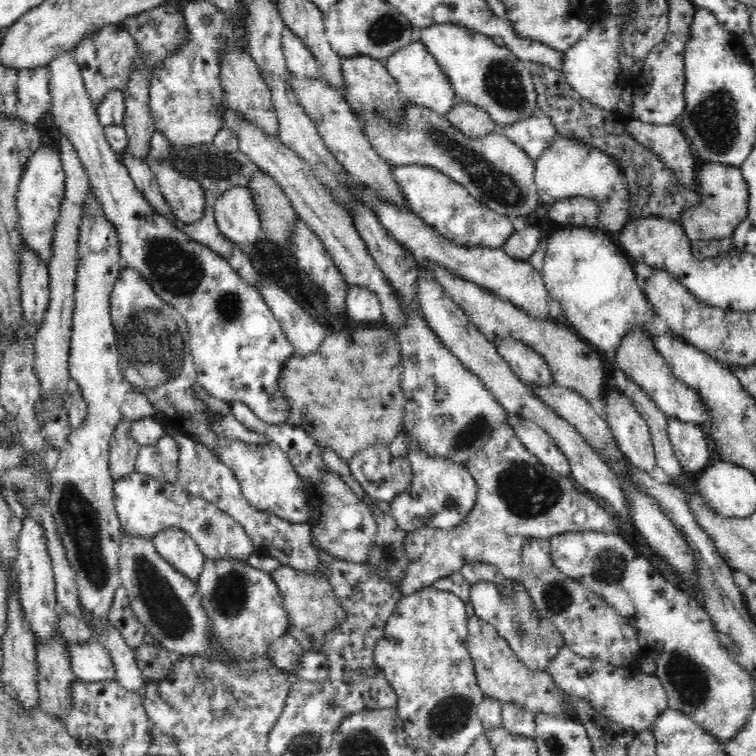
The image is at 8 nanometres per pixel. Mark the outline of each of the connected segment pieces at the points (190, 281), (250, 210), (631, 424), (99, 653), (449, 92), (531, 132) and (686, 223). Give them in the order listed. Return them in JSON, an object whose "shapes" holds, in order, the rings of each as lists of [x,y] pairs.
{"shapes":[[[[72,51],[61,54],[48,64],[50,71],[50,92],[52,95],[51,112],[61,134],[68,137],[74,145],[83,167],[86,169],[91,190],[95,199],[102,205],[105,217],[114,225],[118,233],[120,264],[122,271],[136,269],[152,291],[174,307],[186,321],[190,330],[190,354],[194,356],[197,382],[208,395],[232,404],[234,401],[246,404],[259,419],[268,424],[286,423],[290,407],[280,392],[279,378],[281,366],[294,353],[294,345],[287,340],[274,313],[266,305],[264,298],[255,286],[242,279],[229,262],[223,260],[205,244],[192,240],[176,224],[154,211],[148,199],[136,188],[126,166],[121,161],[121,154],[112,150],[99,121],[96,107],[86,91],[81,70],[75,62]]],[[[247,187],[223,192],[214,203],[214,214],[219,231],[230,242],[246,248],[260,240],[260,217]]],[[[610,389],[606,396],[606,421],[621,454],[632,467],[650,472],[657,462],[648,423],[620,390]]],[[[95,639],[84,644],[68,646],[70,666],[78,679],[84,682],[115,680],[116,669],[110,653]]],[[[414,39],[410,44],[399,48],[385,64],[390,75],[396,79],[399,92],[406,103],[421,104],[440,116],[446,116],[456,103],[455,92],[446,73],[422,41]]],[[[539,113],[510,126],[500,126],[497,130],[524,149],[532,160],[538,160],[544,154],[558,133],[551,118]]],[[[704,163],[697,168],[695,190],[700,195],[700,204],[682,210],[683,229],[690,242],[720,240],[732,236],[735,228],[746,218],[749,192],[740,167],[722,163]]]]}

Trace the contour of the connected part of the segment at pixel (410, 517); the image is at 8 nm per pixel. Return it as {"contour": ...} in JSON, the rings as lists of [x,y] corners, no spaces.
{"contour":[[[413,438],[409,446],[405,457],[411,462],[411,483],[390,502],[390,513],[397,525],[408,532],[426,527],[450,530],[458,526],[470,514],[477,497],[477,484],[470,471],[458,462],[428,455],[416,448],[418,443]]]}

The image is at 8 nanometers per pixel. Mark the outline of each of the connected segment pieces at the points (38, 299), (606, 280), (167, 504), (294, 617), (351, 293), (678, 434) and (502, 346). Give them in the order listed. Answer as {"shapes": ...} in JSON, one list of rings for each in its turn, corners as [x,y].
{"shapes":[[[[25,242],[22,243],[21,254],[20,291],[22,291],[23,316],[40,330],[44,315],[50,306],[50,274],[47,262],[32,252]]],[[[563,226],[559,227],[555,231],[551,232],[548,235],[547,247],[545,252],[545,258],[543,261],[543,269],[540,271],[541,278],[545,283],[545,288],[550,293],[550,296],[554,300],[557,300],[560,303],[562,308],[562,320],[568,324],[578,336],[589,343],[594,349],[598,351],[616,351],[616,348],[620,346],[620,342],[630,333],[633,332],[637,327],[642,329],[642,332],[648,333],[648,335],[653,336],[654,334],[654,320],[657,319],[657,313],[654,311],[651,303],[648,301],[647,296],[642,291],[642,288],[638,286],[636,280],[636,274],[632,270],[632,264],[625,255],[625,253],[619,248],[619,245],[616,243],[616,240],[611,239],[611,234],[606,232],[602,228],[596,227],[574,227],[574,226]]],[[[134,471],[114,484],[113,493],[115,509],[124,535],[153,540],[160,530],[179,528],[190,534],[206,559],[246,561],[255,552],[250,537],[236,520],[222,512],[215,504],[202,497],[192,496],[177,482],[160,481]]],[[[318,564],[316,572],[300,572],[288,566],[280,565],[271,572],[272,578],[279,588],[283,598],[283,605],[288,613],[288,633],[292,635],[304,651],[319,652],[328,631],[346,618],[345,610],[340,606],[333,586],[326,576],[325,564]]],[[[350,285],[346,294],[346,310],[349,318],[358,322],[377,322],[383,318],[378,296],[368,288]]],[[[667,417],[668,436],[674,454],[684,473],[698,472],[706,468],[710,452],[706,444],[706,430],[695,424]]],[[[496,340],[498,354],[527,385],[555,384],[548,363],[520,340]]]]}

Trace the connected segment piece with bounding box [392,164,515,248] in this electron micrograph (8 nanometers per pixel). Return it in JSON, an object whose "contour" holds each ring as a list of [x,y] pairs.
{"contour":[[[408,164],[392,168],[408,205],[426,224],[461,247],[501,248],[514,234],[514,226],[506,215],[498,214],[478,202],[461,184],[435,168],[422,164]]]}

